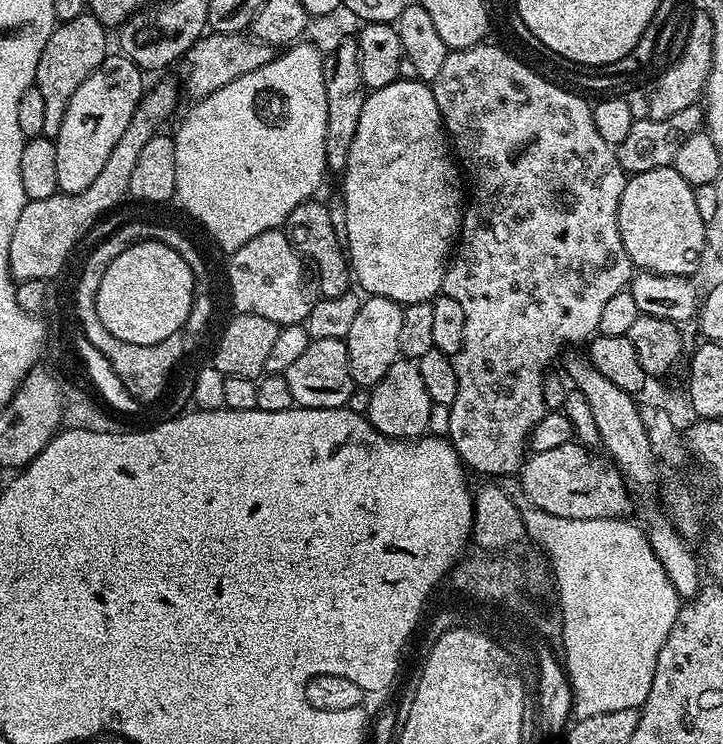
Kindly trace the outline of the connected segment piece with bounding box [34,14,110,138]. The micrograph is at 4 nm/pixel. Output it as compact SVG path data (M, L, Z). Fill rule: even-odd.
M85 14L78 18L57 23L50 34L50 42L42 50L36 67L36 82L34 87L44 99L44 115L42 130L44 135L55 138L62 126L62 118L66 115L66 106L70 106L70 98L74 98L74 90L98 70L98 66L109 55L106 25L99 18Z

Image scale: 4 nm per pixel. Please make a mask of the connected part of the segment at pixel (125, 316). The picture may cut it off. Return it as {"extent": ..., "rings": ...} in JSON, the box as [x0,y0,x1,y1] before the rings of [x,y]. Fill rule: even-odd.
{"extent":[97,240,196,346],"rings":[[[143,240],[122,250],[122,254],[106,266],[97,292],[98,318],[102,318],[102,326],[106,326],[114,338],[150,346],[183,329],[195,298],[196,283],[191,263],[162,242]]]}

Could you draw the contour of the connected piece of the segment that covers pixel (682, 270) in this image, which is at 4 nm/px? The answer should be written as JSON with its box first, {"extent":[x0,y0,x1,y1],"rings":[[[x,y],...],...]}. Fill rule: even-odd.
{"extent":[618,166,706,276],"rings":[[[671,166],[637,172],[625,179],[622,202],[618,206],[618,230],[622,234],[622,246],[626,246],[626,254],[637,269],[658,274],[694,276],[702,254],[706,221],[698,215],[692,189],[693,185],[688,184],[686,178],[682,178],[682,174]]]}

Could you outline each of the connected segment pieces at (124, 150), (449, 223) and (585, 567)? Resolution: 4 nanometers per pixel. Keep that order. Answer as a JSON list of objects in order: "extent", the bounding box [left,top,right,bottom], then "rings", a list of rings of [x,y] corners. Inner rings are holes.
[{"extent":[8,80,176,282],"rings":[[[164,80],[147,89],[140,105],[134,110],[134,118],[130,118],[130,126],[118,138],[118,146],[106,158],[106,166],[102,166],[98,178],[86,186],[78,194],[57,191],[50,198],[29,200],[24,205],[22,214],[18,214],[18,222],[14,226],[14,234],[10,238],[10,262],[8,269],[12,271],[12,279],[21,282],[28,279],[51,281],[51,276],[59,277],[65,271],[68,255],[76,248],[76,243],[88,232],[88,227],[99,216],[107,214],[111,208],[119,206],[128,196],[130,177],[134,174],[134,165],[138,162],[138,154],[142,154],[142,146],[150,142],[161,131],[160,124],[168,120],[172,107],[176,104],[176,92],[172,84]]]},{"extent":[342,78,466,306],"rings":[[[419,78],[415,80],[398,79],[390,86],[382,86],[368,92],[366,102],[362,106],[362,115],[358,118],[358,130],[354,134],[354,143],[350,146],[350,158],[346,158],[342,179],[344,179],[342,197],[346,208],[346,238],[348,239],[346,251],[350,261],[350,272],[355,283],[357,280],[365,288],[368,296],[390,298],[401,306],[423,300],[431,301],[444,287],[444,274],[460,235],[460,226],[466,207],[466,184],[462,179],[462,168],[454,155],[448,133],[444,131],[444,120],[440,117],[438,102],[434,102],[431,87],[425,81]]]},{"extent":[498,475,681,720],"rings":[[[519,475],[499,477],[498,485],[514,502],[514,506],[520,511],[520,517],[524,523],[525,534],[542,549],[551,565],[552,575],[555,579],[557,591],[561,598],[561,614],[563,616],[562,634],[564,630],[564,654],[562,652],[562,664],[567,671],[568,681],[572,687],[571,715],[576,720],[582,718],[594,718],[594,714],[610,714],[614,710],[640,709],[646,702],[646,694],[650,694],[650,682],[654,682],[654,666],[658,662],[658,650],[662,650],[662,642],[670,634],[670,630],[676,621],[676,615],[680,612],[681,598],[670,586],[670,578],[666,578],[666,570],[662,570],[662,562],[654,554],[654,550],[648,541],[648,533],[643,527],[631,524],[628,518],[594,518],[593,520],[575,520],[574,518],[558,518],[554,514],[546,514],[546,510],[538,510],[524,497],[524,491],[520,485]]]}]

